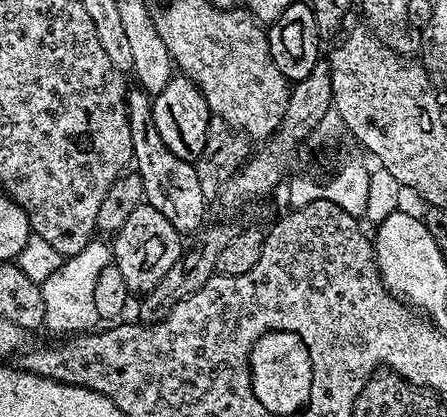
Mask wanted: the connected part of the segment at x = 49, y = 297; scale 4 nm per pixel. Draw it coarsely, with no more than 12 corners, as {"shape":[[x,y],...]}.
{"shape":[[91,239],[40,286],[45,327],[97,329],[96,278],[111,245]]}

